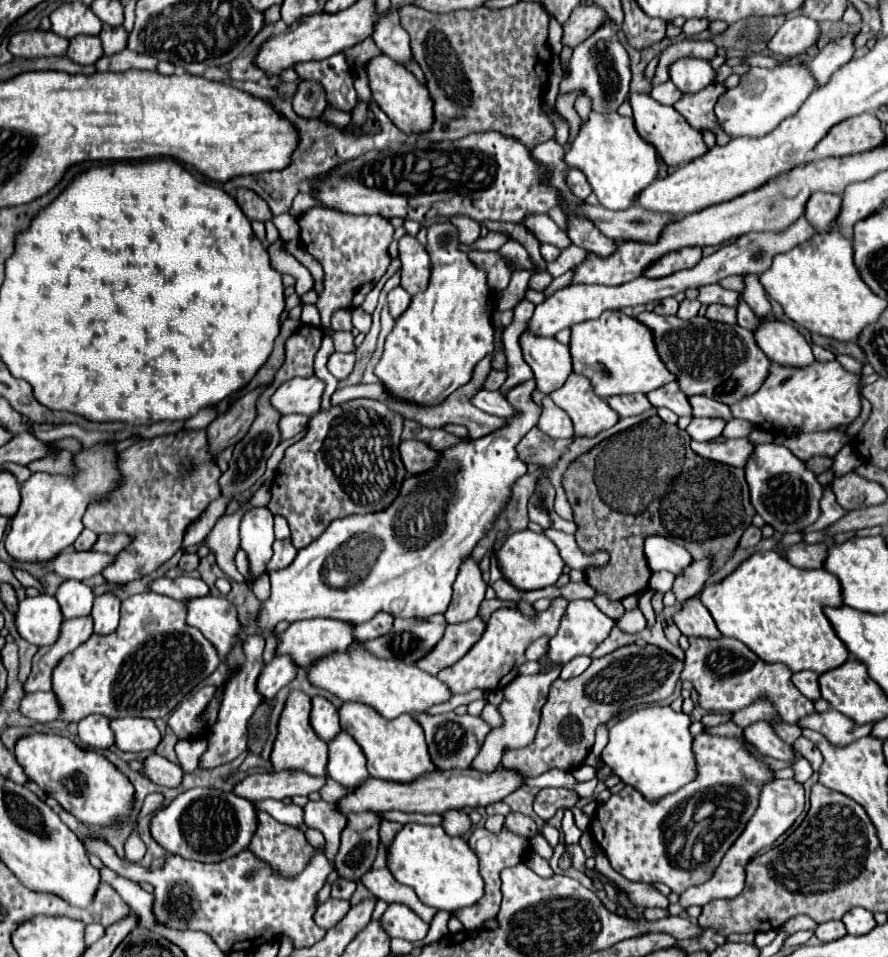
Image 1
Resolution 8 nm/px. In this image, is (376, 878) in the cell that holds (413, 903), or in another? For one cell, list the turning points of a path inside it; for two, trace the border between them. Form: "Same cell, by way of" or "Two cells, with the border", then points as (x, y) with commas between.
Same cell, by way of (391, 892)

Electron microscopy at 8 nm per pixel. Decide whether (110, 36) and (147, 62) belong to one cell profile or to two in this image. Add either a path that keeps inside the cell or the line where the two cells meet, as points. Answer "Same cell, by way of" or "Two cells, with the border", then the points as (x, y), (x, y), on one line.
Two cells, with the border (104, 55), (113, 56), (114, 54), (120, 53), (121, 51), (124, 51), (127, 48)

